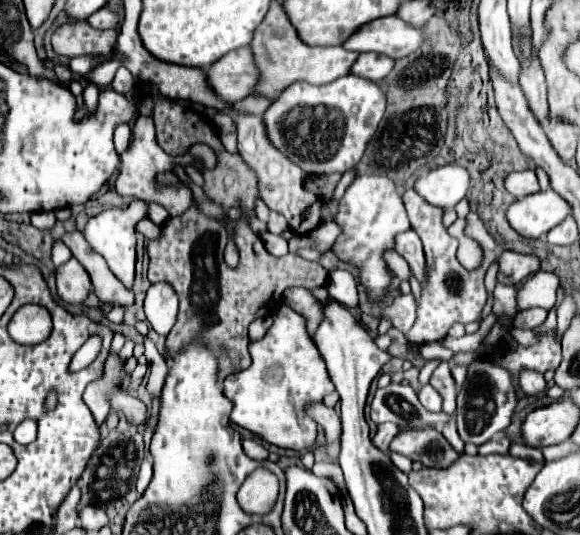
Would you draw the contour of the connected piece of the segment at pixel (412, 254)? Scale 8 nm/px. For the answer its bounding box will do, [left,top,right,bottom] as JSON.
[396,231,426,287]

